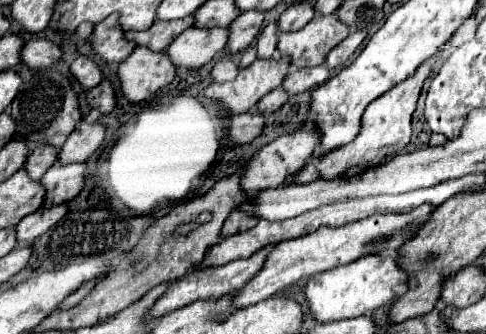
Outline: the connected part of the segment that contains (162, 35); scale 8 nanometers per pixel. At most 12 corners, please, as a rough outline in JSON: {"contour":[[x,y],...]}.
{"contour":[[193,16],[157,20],[149,30],[127,32],[127,40],[151,50],[165,50]]}

